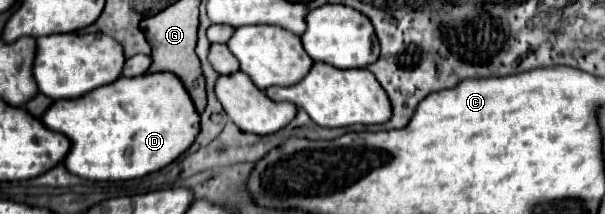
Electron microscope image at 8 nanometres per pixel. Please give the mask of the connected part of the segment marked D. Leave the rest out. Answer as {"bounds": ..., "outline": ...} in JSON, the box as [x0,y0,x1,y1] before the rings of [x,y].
{"bounds":[25,73,201,181],"outline":[[[175,73],[119,77],[115,83],[97,87],[79,99],[51,103],[51,97],[37,93],[25,109],[33,117],[47,111],[41,117],[45,127],[63,133],[73,143],[65,167],[91,181],[125,181],[159,171],[185,153],[201,129],[197,109]]]}

